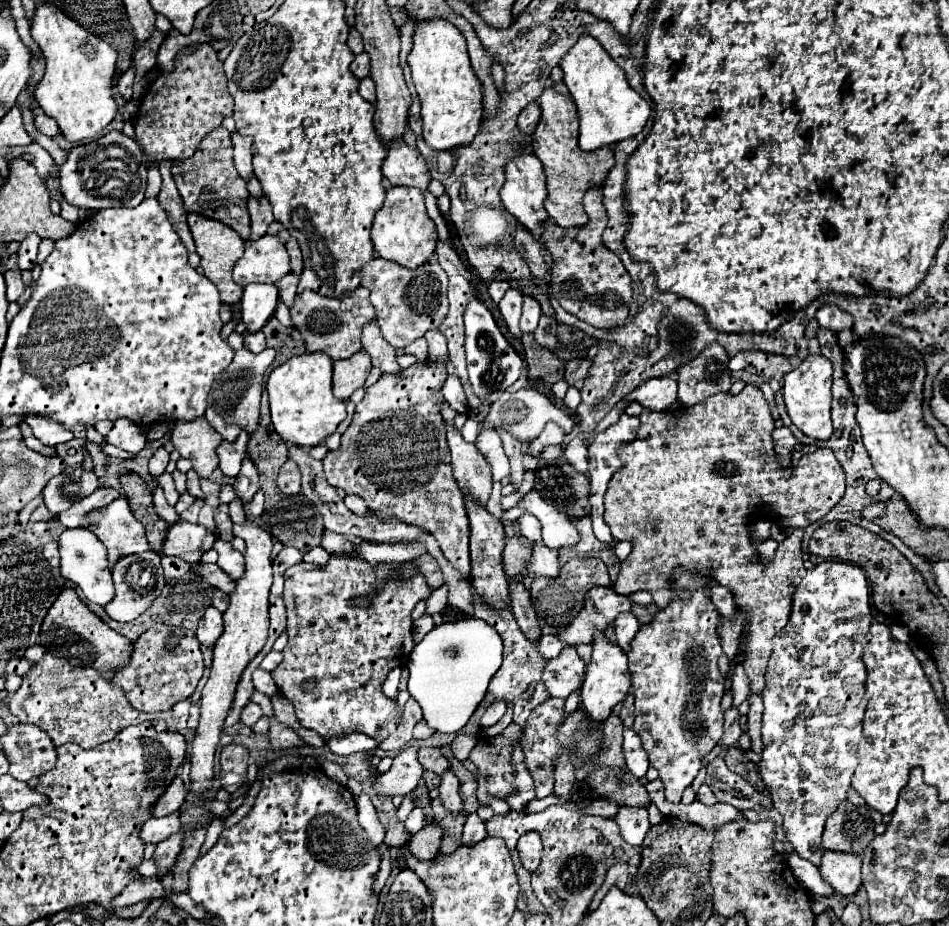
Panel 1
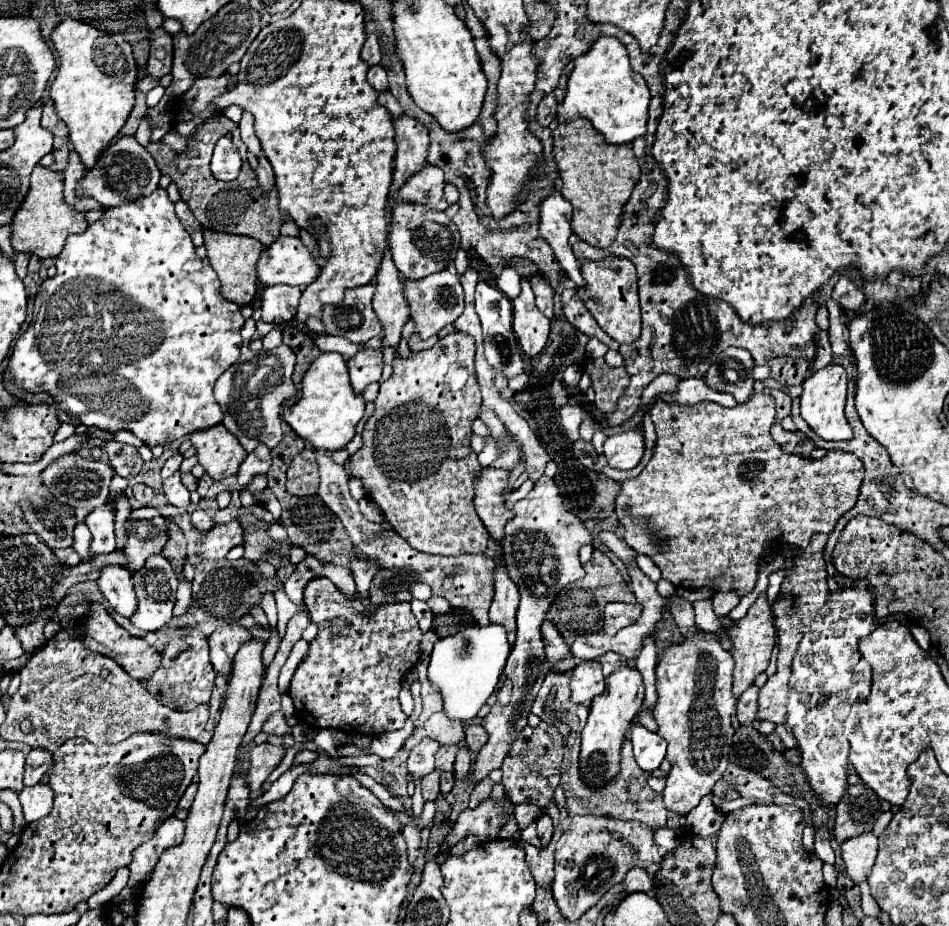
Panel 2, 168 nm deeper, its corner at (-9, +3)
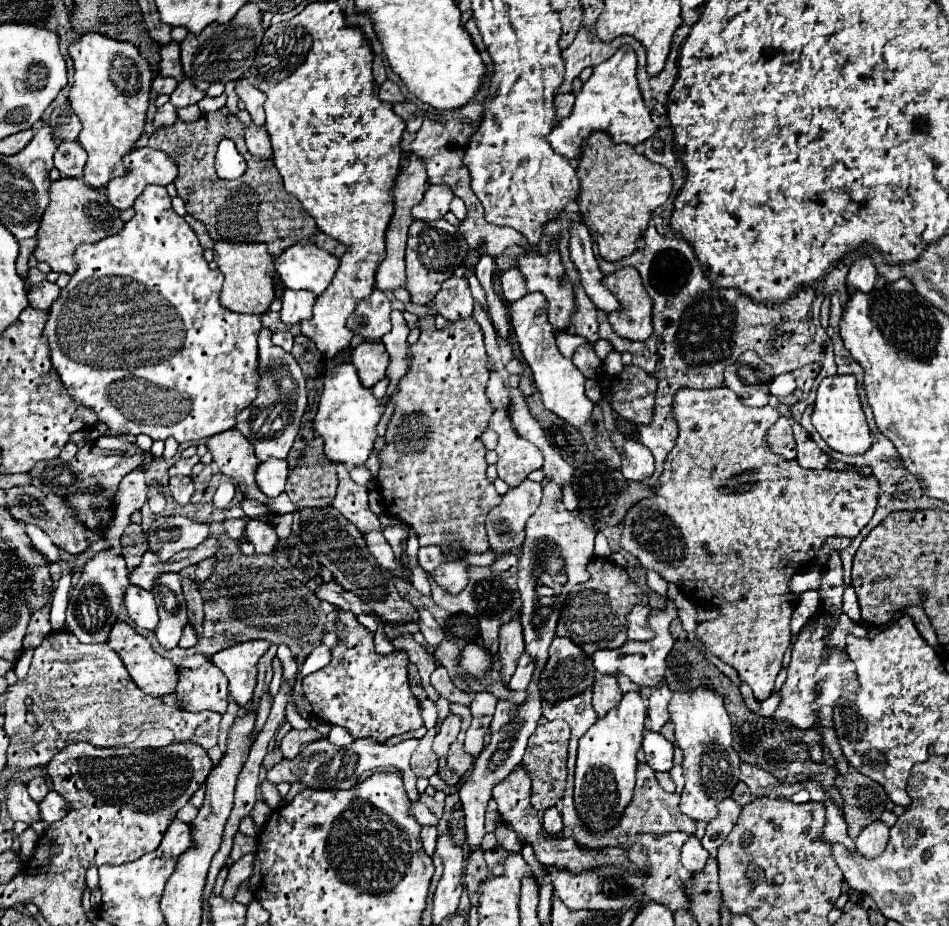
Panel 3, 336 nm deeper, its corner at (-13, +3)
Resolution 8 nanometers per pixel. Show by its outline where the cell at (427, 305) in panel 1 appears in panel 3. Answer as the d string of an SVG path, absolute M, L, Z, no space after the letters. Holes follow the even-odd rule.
M452 276L446 282L442 282L442 288L434 298L434 308L448 322L456 322L472 316L472 306L474 300L466 276Z

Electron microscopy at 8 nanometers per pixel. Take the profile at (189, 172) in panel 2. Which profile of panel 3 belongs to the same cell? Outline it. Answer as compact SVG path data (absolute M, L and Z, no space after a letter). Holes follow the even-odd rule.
M228 108L202 114L196 122L176 120L172 126L160 128L150 136L148 146L166 152L178 164L174 186L184 200L186 210L196 220L204 222L214 242L264 242L272 256L280 256L296 242L312 240L318 234L314 218L302 208L300 200L284 190L282 178L272 162L252 156L248 168L238 180L222 180L214 168L214 154L222 138L230 138L238 148L244 144L244 126Z

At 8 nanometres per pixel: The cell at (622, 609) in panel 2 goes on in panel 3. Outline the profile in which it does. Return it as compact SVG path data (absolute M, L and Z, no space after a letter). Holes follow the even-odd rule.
M642 604L634 606L634 610L628 614L628 640L646 642L654 638L654 630L648 624L650 612L652 612L650 606L642 606Z

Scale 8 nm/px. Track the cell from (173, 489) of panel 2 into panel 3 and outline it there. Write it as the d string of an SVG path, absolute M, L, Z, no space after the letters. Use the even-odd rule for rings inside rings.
M178 476L178 478L170 478L170 492L172 498L180 504L188 504L190 496L194 494L194 484L192 478L188 476Z

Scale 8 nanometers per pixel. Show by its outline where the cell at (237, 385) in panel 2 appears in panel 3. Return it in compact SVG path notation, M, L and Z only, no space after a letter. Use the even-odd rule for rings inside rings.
M262 328L258 334L260 348L260 392L252 406L248 406L242 414L238 414L236 430L242 432L256 448L256 458L266 462L268 458L286 458L294 438L300 432L300 422L308 406L306 384L300 366L294 356L284 352L272 342L272 332Z

